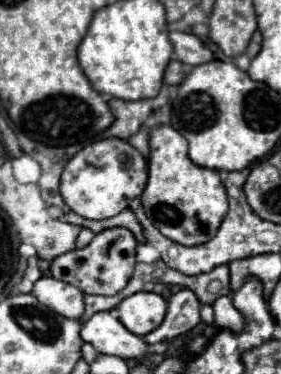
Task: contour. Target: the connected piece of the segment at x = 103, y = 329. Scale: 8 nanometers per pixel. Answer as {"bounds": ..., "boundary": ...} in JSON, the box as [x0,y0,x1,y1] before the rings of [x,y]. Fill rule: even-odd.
{"bounds":[80,312,172,358],"boundary":[[[96,312],[90,320],[82,324],[80,332],[84,342],[90,342],[100,354],[128,358],[142,358],[148,352],[164,354],[172,342],[158,342],[148,346],[140,336],[124,328],[124,324],[110,312]]]}

